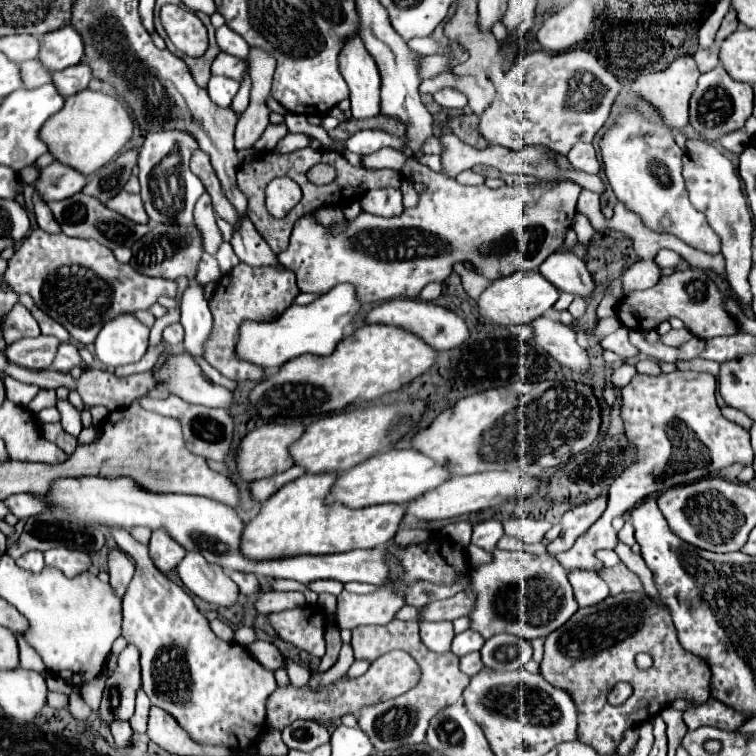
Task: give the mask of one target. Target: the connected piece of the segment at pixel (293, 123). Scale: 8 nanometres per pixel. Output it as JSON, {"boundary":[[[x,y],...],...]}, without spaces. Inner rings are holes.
{"boundary":[[[287,112],[284,116],[284,122],[289,132],[305,133],[308,136],[314,136],[314,138],[318,138],[318,140],[324,144],[324,148],[330,148],[330,144],[334,144],[334,142],[328,138],[326,130],[322,130],[320,126],[312,126],[312,124],[307,121],[306,115]]]}

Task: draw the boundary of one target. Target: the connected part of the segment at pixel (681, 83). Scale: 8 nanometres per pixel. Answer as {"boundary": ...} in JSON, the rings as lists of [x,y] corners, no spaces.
{"boundary":[[[684,54],[678,56],[666,70],[662,72],[650,72],[650,74],[642,74],[634,84],[632,84],[632,94],[638,94],[642,98],[646,98],[648,102],[652,102],[652,106],[660,112],[660,116],[664,118],[664,122],[670,128],[684,128],[688,124],[688,102],[690,96],[696,88],[698,82],[698,66],[694,60],[694,54]]]}

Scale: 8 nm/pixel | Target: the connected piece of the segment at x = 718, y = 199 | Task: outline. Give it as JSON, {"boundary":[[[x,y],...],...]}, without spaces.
{"boundary":[[[692,138],[686,142],[682,162],[684,162],[682,176],[686,182],[686,192],[690,196],[690,202],[700,212],[704,212],[706,220],[722,240],[722,254],[726,258],[728,282],[738,294],[740,302],[750,304],[750,286],[748,286],[748,272],[752,268],[750,232],[754,226],[752,226],[752,216],[748,212],[746,198],[740,190],[740,178],[736,176],[732,162],[720,152],[720,148],[702,138]]]}

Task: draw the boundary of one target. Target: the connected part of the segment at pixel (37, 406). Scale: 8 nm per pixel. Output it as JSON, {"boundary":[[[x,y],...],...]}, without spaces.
{"boundary":[[[40,390],[36,394],[36,398],[26,406],[26,410],[30,410],[32,414],[38,414],[40,410],[50,408],[50,406],[56,406],[56,392],[54,390]]]}

